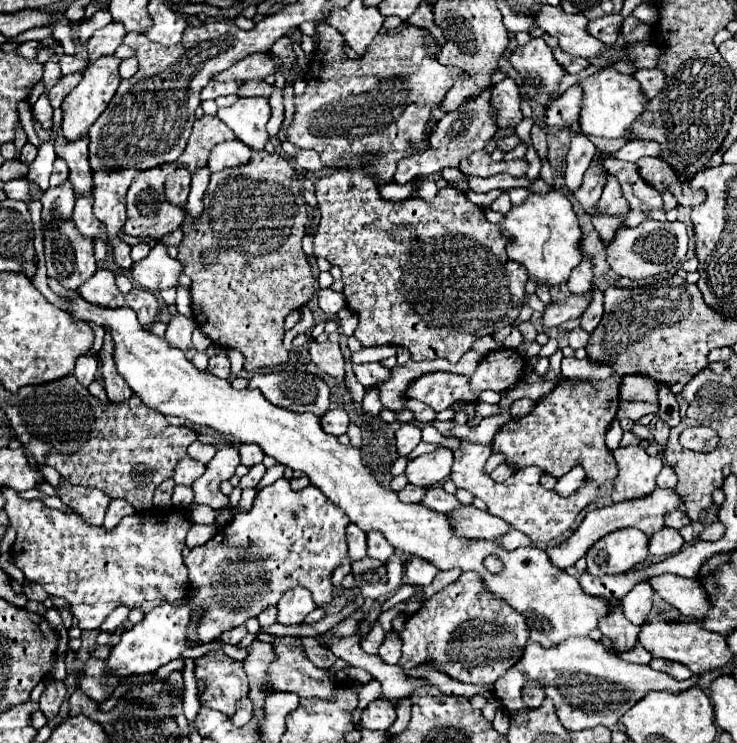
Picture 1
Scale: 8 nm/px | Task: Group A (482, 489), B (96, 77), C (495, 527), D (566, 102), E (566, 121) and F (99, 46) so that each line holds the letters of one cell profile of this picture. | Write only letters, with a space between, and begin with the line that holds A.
A
B
C
D E
F

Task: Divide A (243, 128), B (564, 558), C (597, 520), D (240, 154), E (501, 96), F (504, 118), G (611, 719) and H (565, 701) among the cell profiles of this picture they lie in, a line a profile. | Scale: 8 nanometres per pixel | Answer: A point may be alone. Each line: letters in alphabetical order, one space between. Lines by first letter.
A
B C
D
E F
G H

